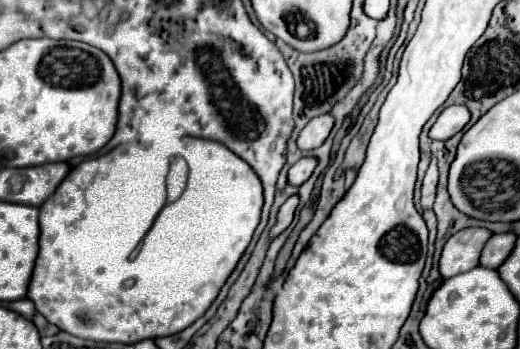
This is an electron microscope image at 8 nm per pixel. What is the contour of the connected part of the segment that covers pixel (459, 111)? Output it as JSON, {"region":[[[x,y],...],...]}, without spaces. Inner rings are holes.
{"region":[[[450,105],[450,107],[446,107],[438,115],[436,123],[432,125],[430,139],[438,139],[438,141],[450,139],[458,131],[462,131],[462,127],[468,123],[468,119],[470,119],[470,113],[468,113],[468,109],[464,105]]]}

